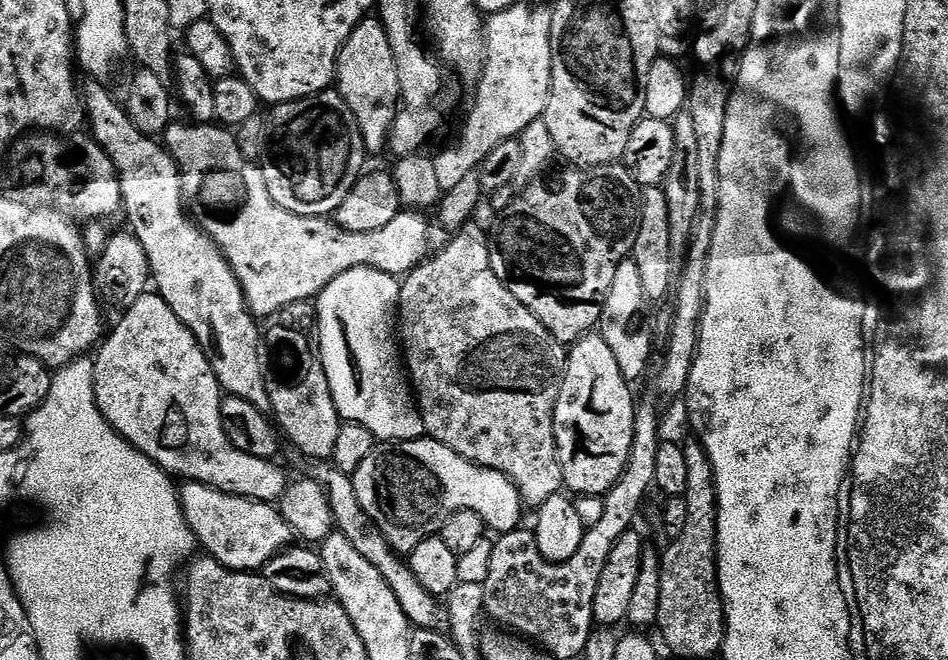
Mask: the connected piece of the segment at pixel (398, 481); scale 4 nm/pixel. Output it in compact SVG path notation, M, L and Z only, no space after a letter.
M429 436L420 437L418 440L401 441L394 445L377 445L370 458L366 458L366 462L362 462L362 466L358 466L358 470L351 473L350 477L362 510L372 519L376 531L380 532L389 546L400 554L411 554L414 546L418 546L418 542L439 533L446 518L450 518L450 514L464 509L474 510L484 524L491 531L496 530L498 534L510 532L521 525L519 518L510 514L508 477L491 468L470 463L444 443L439 443Z

